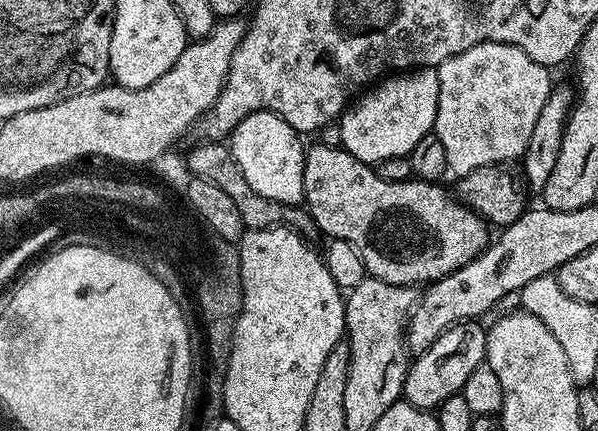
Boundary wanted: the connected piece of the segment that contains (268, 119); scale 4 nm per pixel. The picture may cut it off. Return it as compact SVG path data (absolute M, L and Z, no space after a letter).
M262 110L256 114L245 116L241 124L231 133L229 145L231 155L237 160L245 180L249 180L249 185L261 196L269 196L269 200L281 200L281 204L298 206L303 202L303 156L305 153L305 142L302 142L300 131L295 130L281 116L277 116L268 110Z

